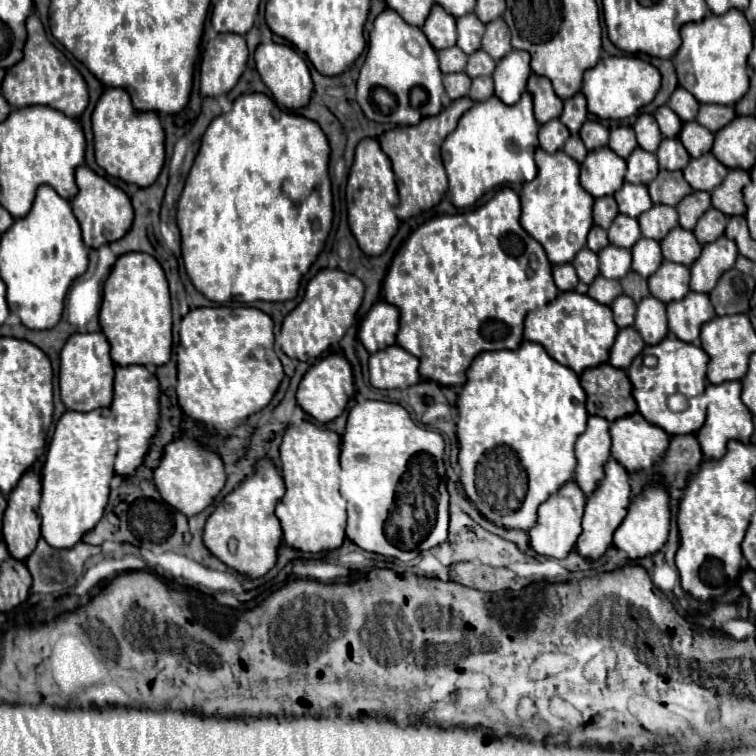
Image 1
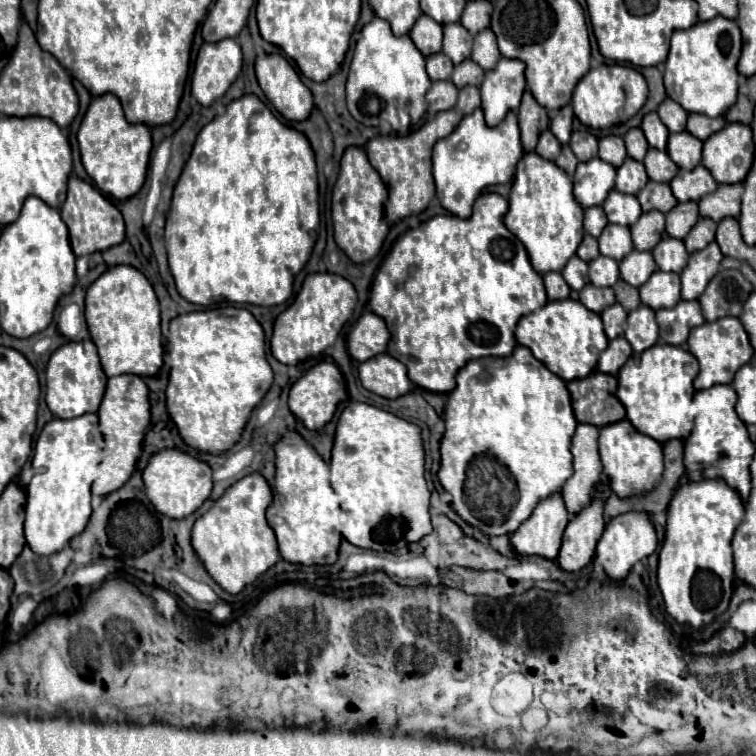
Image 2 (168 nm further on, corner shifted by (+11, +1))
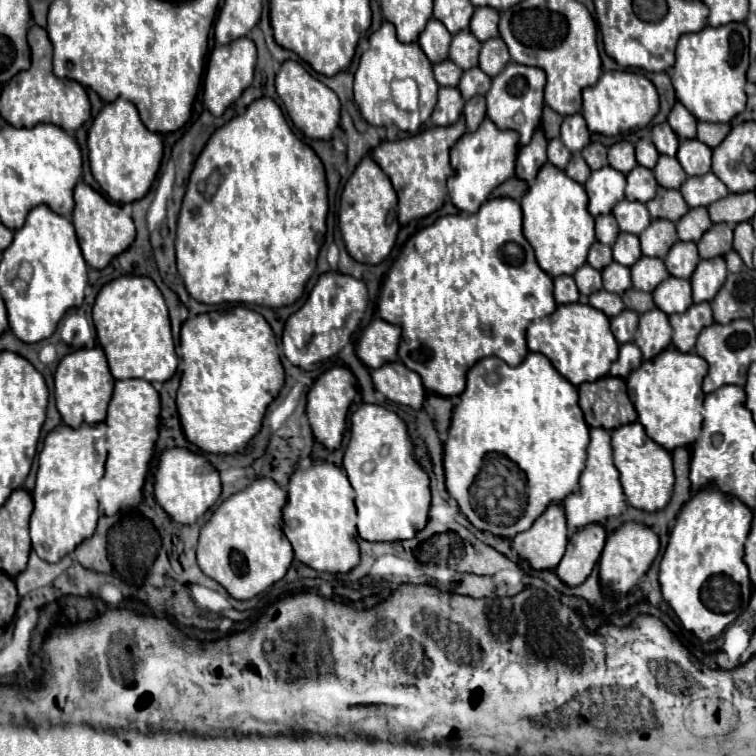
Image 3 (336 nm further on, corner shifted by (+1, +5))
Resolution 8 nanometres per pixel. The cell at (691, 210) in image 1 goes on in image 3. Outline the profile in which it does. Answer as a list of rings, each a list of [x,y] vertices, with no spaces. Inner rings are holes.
[[[705,207],[689,209],[679,221],[677,221],[677,235],[681,241],[699,241],[699,237],[711,227],[711,219],[707,215]]]

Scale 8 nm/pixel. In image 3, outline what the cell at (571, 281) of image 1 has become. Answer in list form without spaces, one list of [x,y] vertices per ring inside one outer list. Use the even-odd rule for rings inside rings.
[[[563,275],[563,277],[555,277],[553,281],[555,281],[553,295],[557,303],[575,303],[579,299],[579,291],[577,291],[573,277]]]

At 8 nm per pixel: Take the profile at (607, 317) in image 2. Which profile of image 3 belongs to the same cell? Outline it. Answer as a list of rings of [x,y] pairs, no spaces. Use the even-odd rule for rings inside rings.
[[[625,309],[623,313],[619,313],[619,317],[613,317],[611,319],[611,331],[613,331],[615,339],[619,343],[633,341],[635,331],[637,331],[637,321],[639,321],[639,315],[631,309]]]

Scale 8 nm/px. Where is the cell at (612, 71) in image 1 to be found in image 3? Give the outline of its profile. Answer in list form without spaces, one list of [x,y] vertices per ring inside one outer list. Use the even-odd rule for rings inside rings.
[[[605,71],[593,87],[583,91],[583,117],[587,121],[589,131],[601,135],[621,135],[631,129],[645,127],[653,115],[659,111],[659,97],[655,85],[641,73],[635,71]]]

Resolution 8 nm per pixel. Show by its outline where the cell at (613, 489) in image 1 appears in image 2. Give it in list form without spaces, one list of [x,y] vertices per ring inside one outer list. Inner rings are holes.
[[[599,487],[599,493],[591,501],[589,507],[585,507],[581,513],[577,513],[565,533],[563,533],[563,545],[559,549],[557,565],[567,571],[581,571],[585,565],[593,561],[595,555],[595,545],[605,529],[603,521],[603,487]]]

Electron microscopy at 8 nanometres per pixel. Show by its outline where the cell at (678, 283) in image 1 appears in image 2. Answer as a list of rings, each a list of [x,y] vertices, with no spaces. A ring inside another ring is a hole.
[[[655,271],[653,277],[649,277],[649,281],[639,289],[641,303],[651,307],[653,311],[671,309],[673,305],[677,305],[677,301],[681,301],[679,291],[681,291],[679,275],[661,271]]]

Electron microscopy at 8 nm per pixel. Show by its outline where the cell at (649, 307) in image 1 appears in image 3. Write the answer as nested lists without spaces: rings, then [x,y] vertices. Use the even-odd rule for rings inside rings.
[[[661,309],[641,313],[635,345],[641,349],[643,359],[651,359],[671,345],[671,325]]]

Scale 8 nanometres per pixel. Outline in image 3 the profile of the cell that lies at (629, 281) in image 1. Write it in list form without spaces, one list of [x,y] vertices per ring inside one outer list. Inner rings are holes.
[[[633,287],[627,289],[627,293],[623,293],[623,303],[627,309],[633,309],[637,313],[645,313],[645,311],[651,311],[655,307],[651,293],[643,293],[643,291],[637,291]]]

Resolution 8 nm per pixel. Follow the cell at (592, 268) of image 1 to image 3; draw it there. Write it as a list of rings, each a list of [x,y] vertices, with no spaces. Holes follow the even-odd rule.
[[[589,263],[581,265],[577,271],[575,271],[575,281],[577,281],[577,287],[579,287],[579,293],[583,295],[591,295],[595,291],[599,291],[603,285],[601,285],[601,273],[591,267]]]

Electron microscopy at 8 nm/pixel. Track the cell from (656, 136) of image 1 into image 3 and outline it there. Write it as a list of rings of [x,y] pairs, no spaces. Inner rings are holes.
[[[639,139],[637,145],[635,145],[635,157],[637,157],[637,163],[647,167],[647,169],[653,169],[657,159],[659,159],[659,151],[655,149],[655,145],[647,139]]]

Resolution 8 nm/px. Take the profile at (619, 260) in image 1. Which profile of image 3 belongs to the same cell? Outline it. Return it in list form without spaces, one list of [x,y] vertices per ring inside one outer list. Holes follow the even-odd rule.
[[[613,261],[611,265],[607,265],[603,271],[603,289],[611,291],[611,293],[623,293],[625,289],[631,287],[631,275],[629,275],[629,267],[619,265],[617,261]]]

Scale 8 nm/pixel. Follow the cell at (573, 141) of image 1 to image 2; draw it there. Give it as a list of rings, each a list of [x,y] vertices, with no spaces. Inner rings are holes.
[[[565,145],[563,149],[561,149],[561,155],[557,157],[557,161],[555,161],[555,165],[557,167],[561,167],[569,177],[573,177],[573,173],[575,173],[575,167],[577,167],[577,157],[573,155],[573,151]]]

